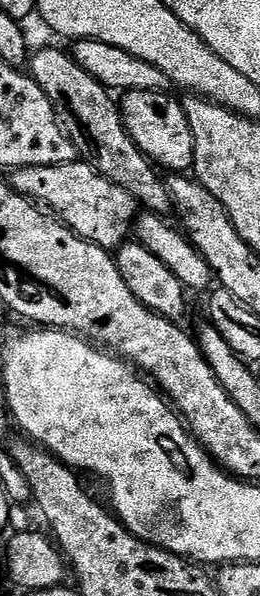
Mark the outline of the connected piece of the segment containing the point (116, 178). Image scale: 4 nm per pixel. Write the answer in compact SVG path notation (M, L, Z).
M39 50L36 54L34 51L29 58L29 74L45 92L45 96L49 96L49 100L55 103L68 135L72 139L79 140L83 130L87 133L87 142L91 145L92 156L90 155L90 157L93 159L95 169L103 173L110 182L115 182L121 188L128 190L144 211L163 216L166 215L166 210L170 211L172 209L170 189L165 185L165 182L162 182L155 175L156 167L151 159L146 154L141 153L137 148L137 144L128 136L127 129L123 127L123 119L120 109L117 107L116 99L114 102L111 99L114 97L109 91L97 80L93 80L93 76L89 76L87 72L79 67L68 51L67 54L63 50Z

